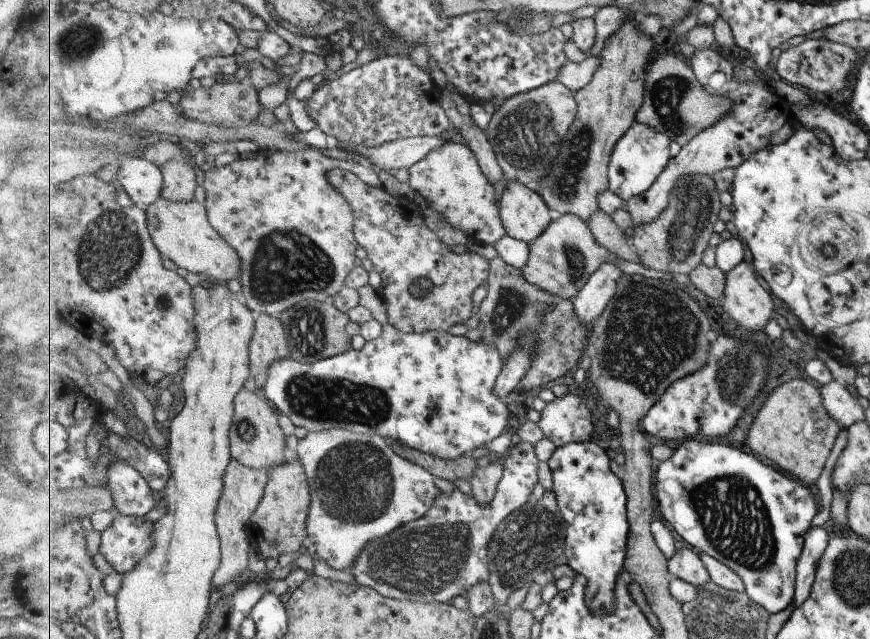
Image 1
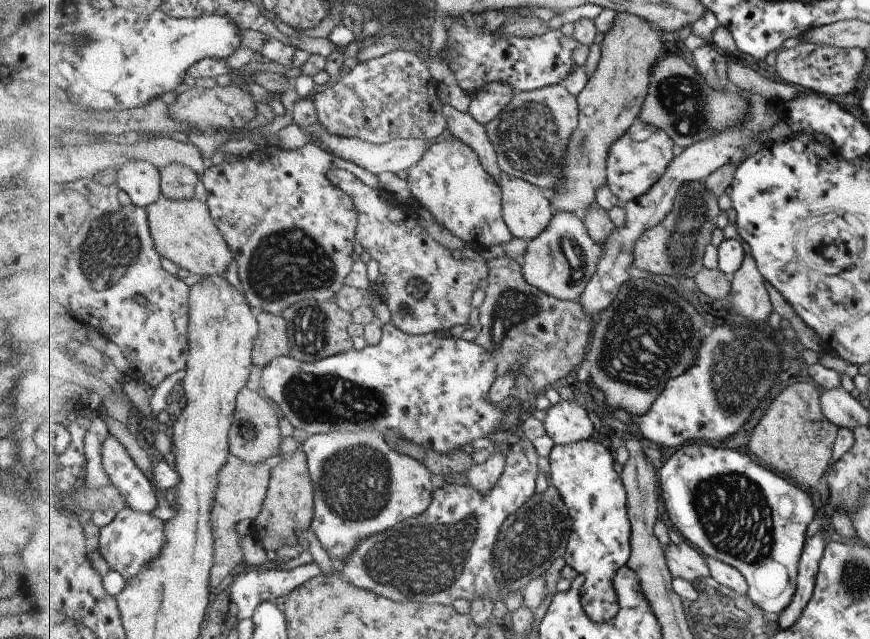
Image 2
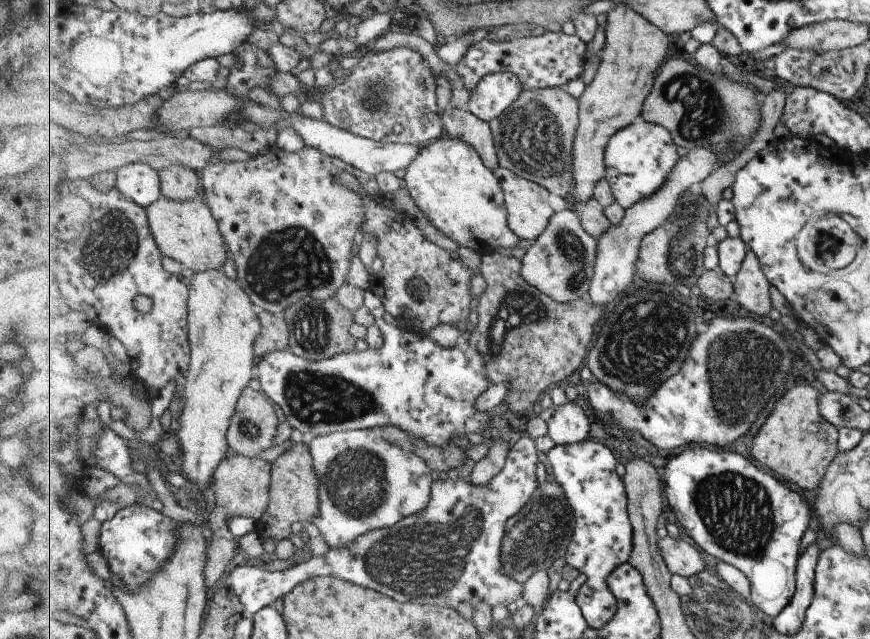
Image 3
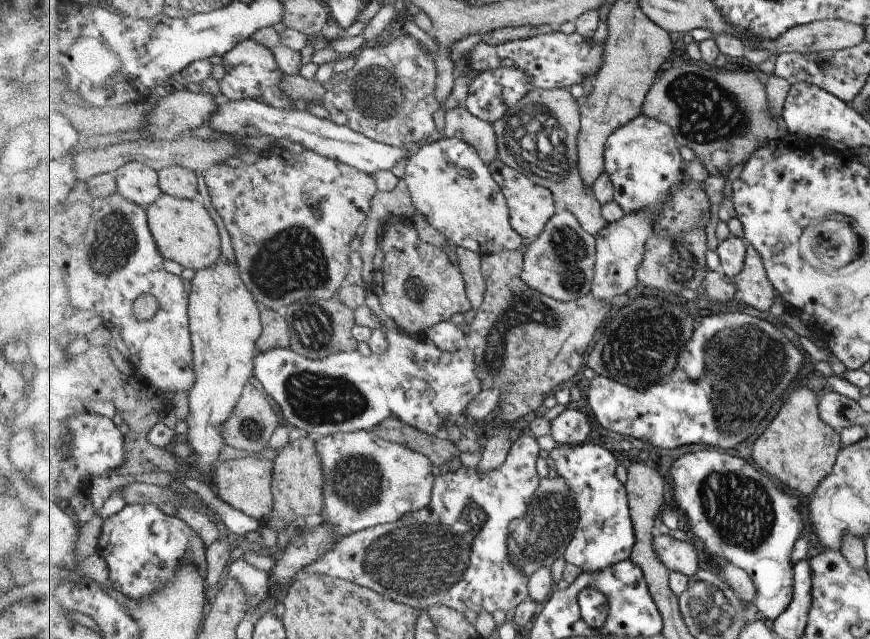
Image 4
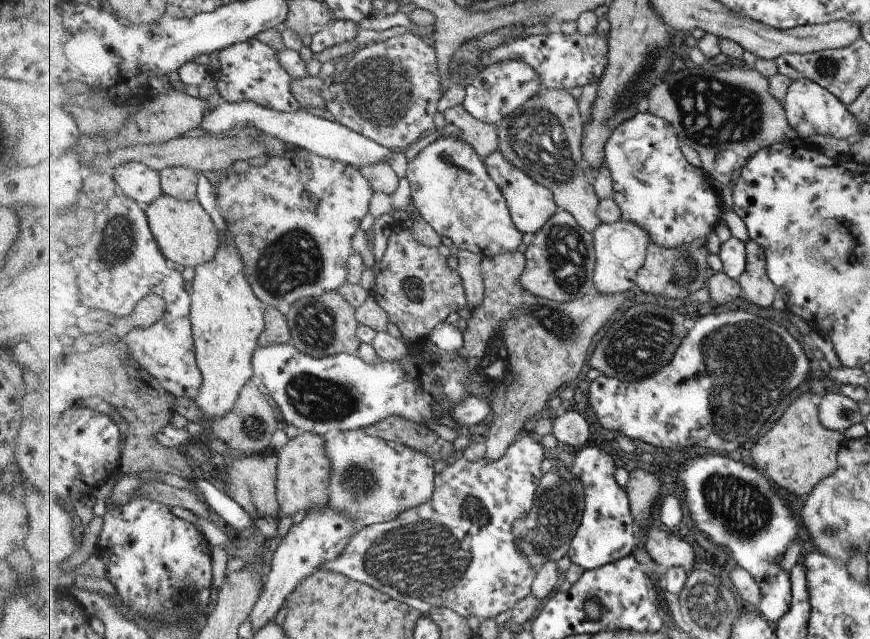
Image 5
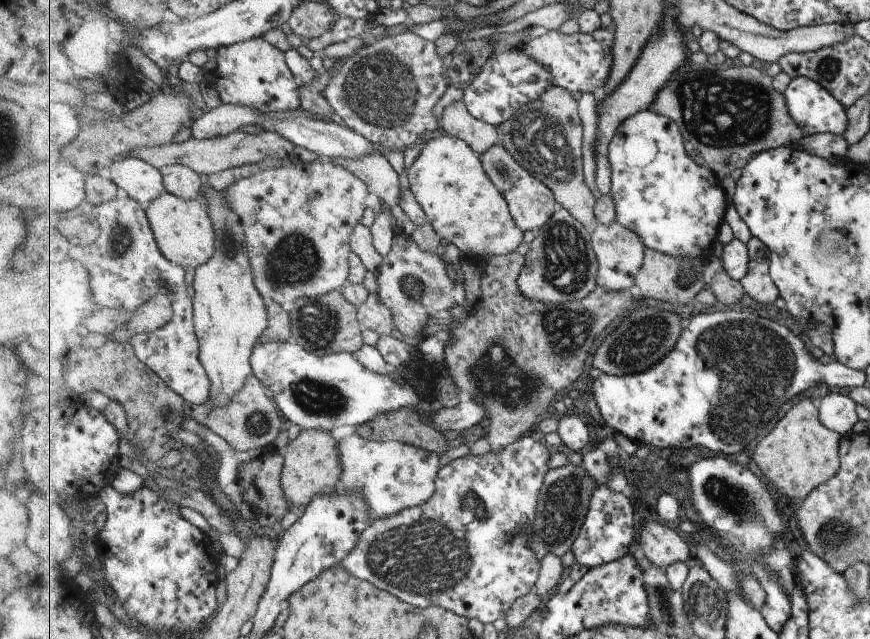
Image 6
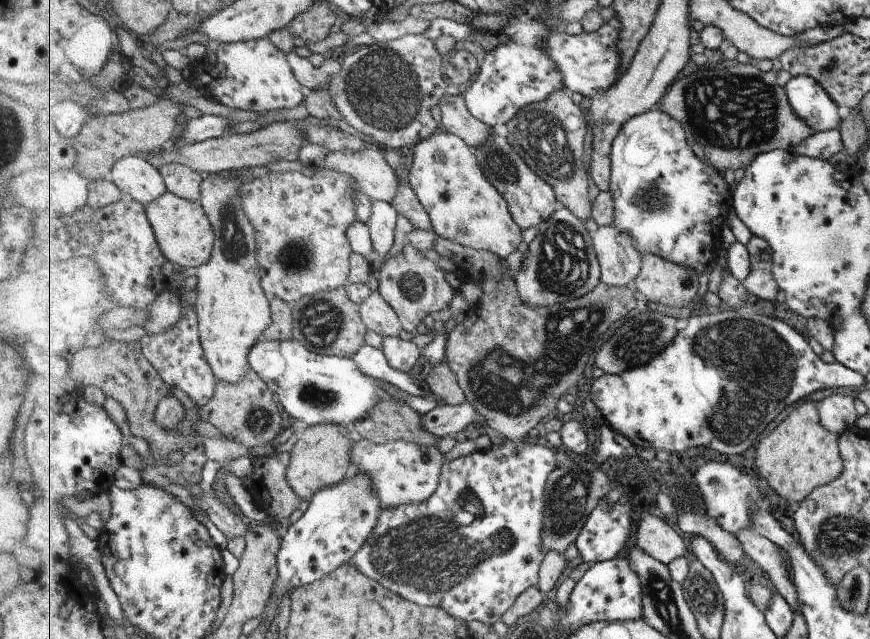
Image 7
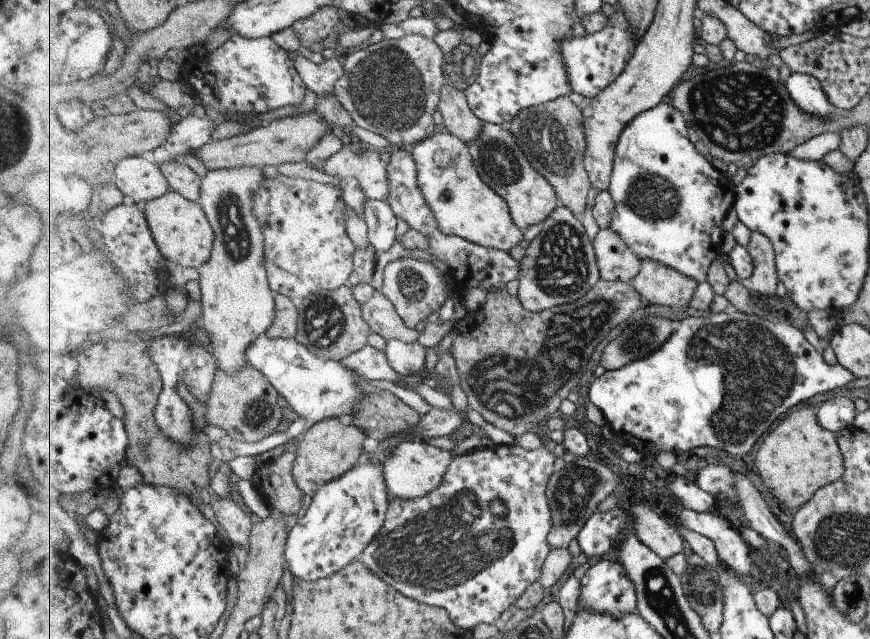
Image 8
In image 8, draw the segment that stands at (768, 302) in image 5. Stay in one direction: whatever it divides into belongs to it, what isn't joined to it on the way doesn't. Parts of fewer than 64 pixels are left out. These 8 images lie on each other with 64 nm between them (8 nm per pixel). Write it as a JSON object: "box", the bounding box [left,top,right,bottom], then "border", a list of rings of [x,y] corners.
{"box":[740,233,779,297],"border":[[[752,233],[747,246],[754,259],[754,274],[750,278],[740,279],[749,291],[759,295],[774,297],[779,286],[778,268],[774,243],[762,233]]]}

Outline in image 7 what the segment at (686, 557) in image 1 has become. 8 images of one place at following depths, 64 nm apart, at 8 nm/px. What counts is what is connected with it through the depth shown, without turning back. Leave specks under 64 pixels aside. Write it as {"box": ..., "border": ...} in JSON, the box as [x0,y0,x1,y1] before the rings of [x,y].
{"box":[636,515,689,566],"border":[[[657,515],[641,516],[636,537],[636,544],[640,550],[667,566],[687,556],[689,552],[683,536],[673,526],[669,526],[669,522],[665,522]]]}

